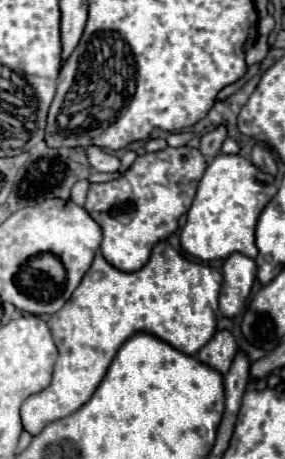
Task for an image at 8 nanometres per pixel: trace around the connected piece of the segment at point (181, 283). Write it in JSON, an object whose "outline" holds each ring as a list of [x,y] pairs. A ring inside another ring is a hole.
{"outline":[[[157,242],[153,246],[149,262],[137,272],[121,272],[121,270],[113,268],[103,258],[101,252],[97,252],[83,282],[77,286],[77,290],[67,300],[67,304],[59,312],[55,312],[53,318],[49,320],[49,328],[51,328],[53,340],[59,350],[57,372],[53,372],[53,380],[45,390],[29,396],[23,402],[23,418],[21,418],[23,430],[27,430],[31,436],[35,436],[49,422],[61,420],[61,418],[73,414],[75,410],[79,410],[97,390],[97,386],[103,380],[119,346],[135,332],[151,332],[157,338],[161,338],[163,342],[171,344],[173,348],[177,348],[185,354],[197,354],[199,348],[205,346],[209,342],[209,338],[215,334],[214,310],[218,308],[221,284],[223,284],[223,276],[219,270],[208,265],[195,264],[195,262],[183,258],[167,242]]]}

